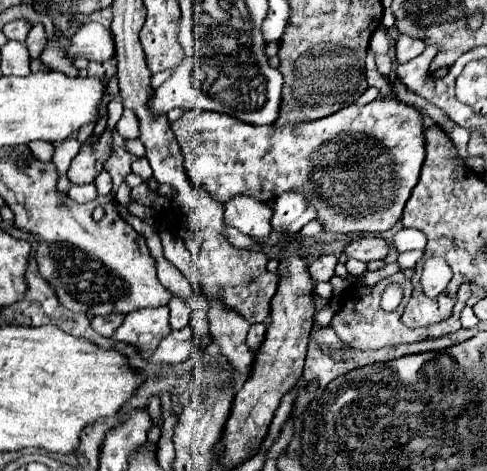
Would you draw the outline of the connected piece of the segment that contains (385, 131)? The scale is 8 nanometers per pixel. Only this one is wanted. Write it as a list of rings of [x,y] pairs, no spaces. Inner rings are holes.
[[[376,98],[374,102],[366,104],[366,106],[346,106],[342,108],[338,114],[320,118],[316,122],[302,122],[302,124],[294,124],[294,126],[252,126],[252,124],[244,124],[232,116],[220,114],[220,112],[206,112],[206,110],[188,110],[184,112],[176,122],[172,122],[172,130],[174,130],[174,138],[178,138],[182,156],[184,156],[184,166],[186,172],[192,180],[194,186],[202,186],[202,190],[206,190],[214,200],[218,202],[228,202],[234,196],[246,194],[252,198],[258,198],[260,202],[268,202],[278,198],[278,194],[288,192],[288,190],[302,190],[308,198],[308,202],[318,210],[318,222],[326,226],[326,232],[370,232],[370,234],[378,234],[384,230],[390,230],[400,218],[402,218],[402,210],[410,198],[412,188],[418,184],[420,178],[420,168],[426,156],[426,146],[424,146],[424,126],[422,126],[422,114],[412,108],[406,106],[394,98]]]

